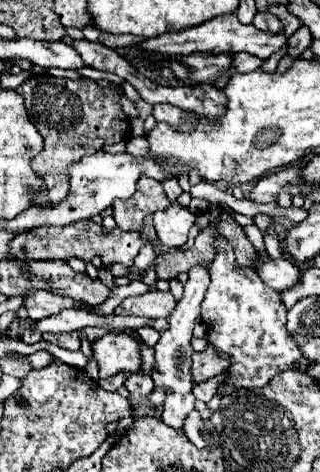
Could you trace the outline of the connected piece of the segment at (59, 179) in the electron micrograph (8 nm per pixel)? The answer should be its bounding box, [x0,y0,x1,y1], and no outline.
[16,75,130,201]

